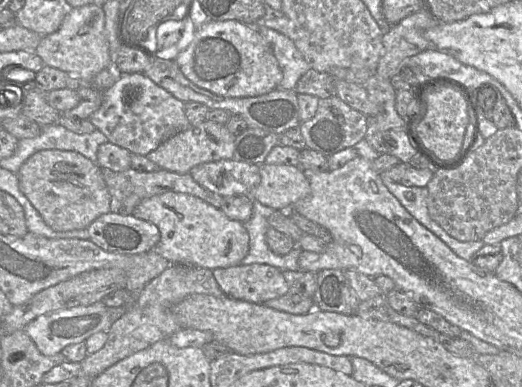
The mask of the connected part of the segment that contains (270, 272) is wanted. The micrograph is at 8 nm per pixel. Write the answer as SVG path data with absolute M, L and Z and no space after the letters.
M238 264L212 272L224 294L237 300L264 303L289 291L283 272L268 264Z

